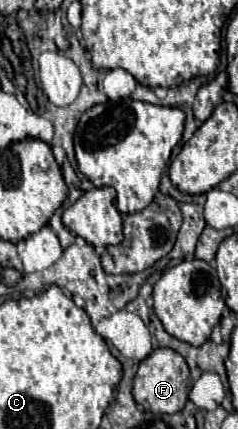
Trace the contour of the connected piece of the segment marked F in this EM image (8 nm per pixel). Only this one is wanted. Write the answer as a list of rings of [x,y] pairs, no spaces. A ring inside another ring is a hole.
[[[168,347],[154,349],[150,357],[146,357],[134,377],[134,399],[146,411],[152,413],[178,413],[188,401],[190,393],[190,371],[180,353]]]

